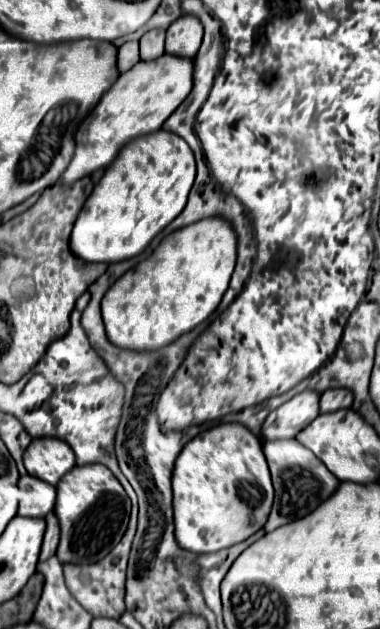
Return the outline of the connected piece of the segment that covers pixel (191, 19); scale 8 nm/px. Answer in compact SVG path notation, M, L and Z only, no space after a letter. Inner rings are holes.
M180 16L166 30L166 52L194 58L202 42L202 24L196 16Z

